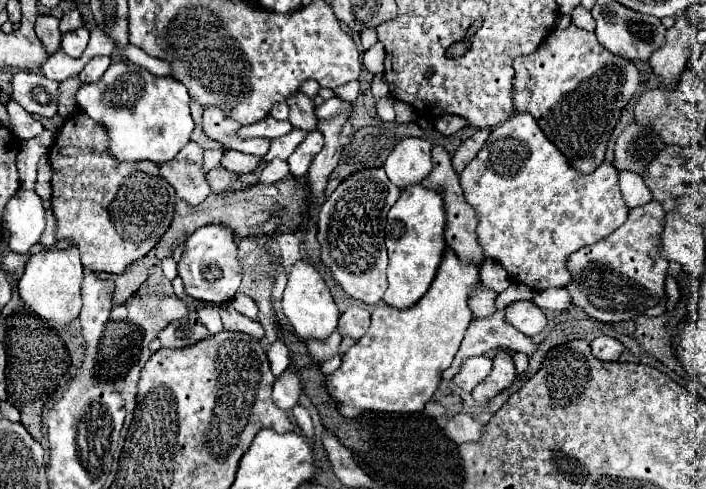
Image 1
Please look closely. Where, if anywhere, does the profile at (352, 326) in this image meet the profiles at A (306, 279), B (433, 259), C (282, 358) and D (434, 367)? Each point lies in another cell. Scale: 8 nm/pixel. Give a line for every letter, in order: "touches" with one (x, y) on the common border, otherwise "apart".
A: touches (338, 320)
B: apart
C: apart
D: touches (368, 327)

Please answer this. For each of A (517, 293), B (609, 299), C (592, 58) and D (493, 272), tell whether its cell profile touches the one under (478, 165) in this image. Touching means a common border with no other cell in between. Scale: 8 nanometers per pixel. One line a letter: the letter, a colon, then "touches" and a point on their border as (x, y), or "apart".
A: touches (525, 283)
B: touches (592, 244)
C: touches (556, 146)
D: touches (502, 267)

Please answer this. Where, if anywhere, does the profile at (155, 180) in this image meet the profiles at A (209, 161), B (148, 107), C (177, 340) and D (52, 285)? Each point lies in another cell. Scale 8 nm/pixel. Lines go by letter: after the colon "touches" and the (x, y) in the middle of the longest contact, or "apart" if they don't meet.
A: apart
B: touches (108, 142)
C: apart
D: touches (79, 254)

